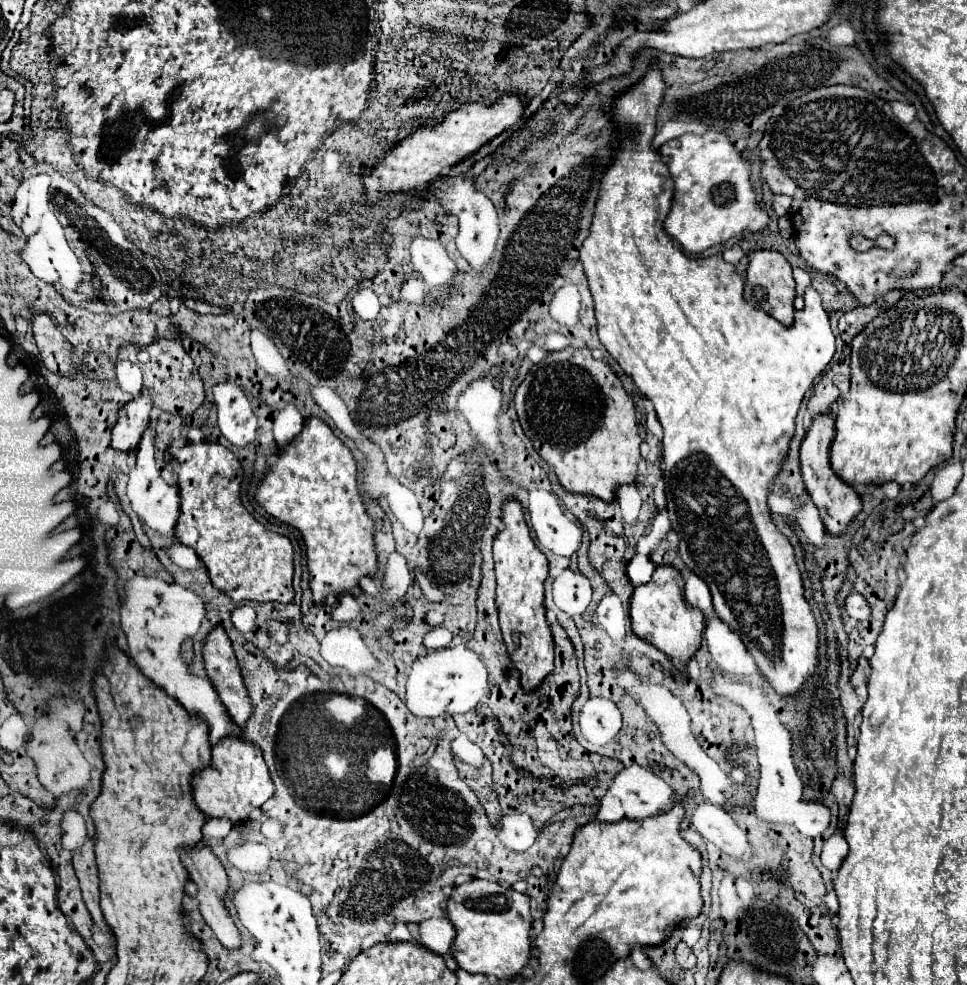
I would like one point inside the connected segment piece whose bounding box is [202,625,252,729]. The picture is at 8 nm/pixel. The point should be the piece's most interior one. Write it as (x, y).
(219, 659)

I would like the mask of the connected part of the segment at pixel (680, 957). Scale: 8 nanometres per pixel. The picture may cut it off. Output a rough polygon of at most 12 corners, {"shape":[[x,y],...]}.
{"shape":[[682,941],[676,945],[676,961],[682,969],[694,969],[696,957]]}

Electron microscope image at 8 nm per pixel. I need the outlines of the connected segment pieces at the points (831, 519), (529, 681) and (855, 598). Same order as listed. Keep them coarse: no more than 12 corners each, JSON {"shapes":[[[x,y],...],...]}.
{"shapes":[[[818,415],[800,447],[800,469],[824,527],[838,535],[862,511],[834,473],[834,415]],[[518,501],[494,539],[496,605],[524,691],[554,669],[548,559]],[[860,593],[846,597],[844,609],[856,621],[870,617],[870,605]]]}

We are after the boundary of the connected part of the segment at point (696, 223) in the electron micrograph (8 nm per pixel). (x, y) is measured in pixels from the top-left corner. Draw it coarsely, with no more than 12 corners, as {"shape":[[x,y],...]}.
{"shape":[[686,133],[660,157],[664,231],[702,253],[766,229],[750,163],[726,133]]}

